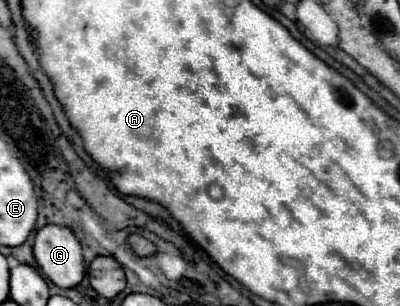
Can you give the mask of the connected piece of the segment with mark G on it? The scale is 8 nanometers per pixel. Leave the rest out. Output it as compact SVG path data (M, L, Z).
M42 226L34 238L34 258L40 270L60 288L72 288L84 278L80 242L66 226Z

